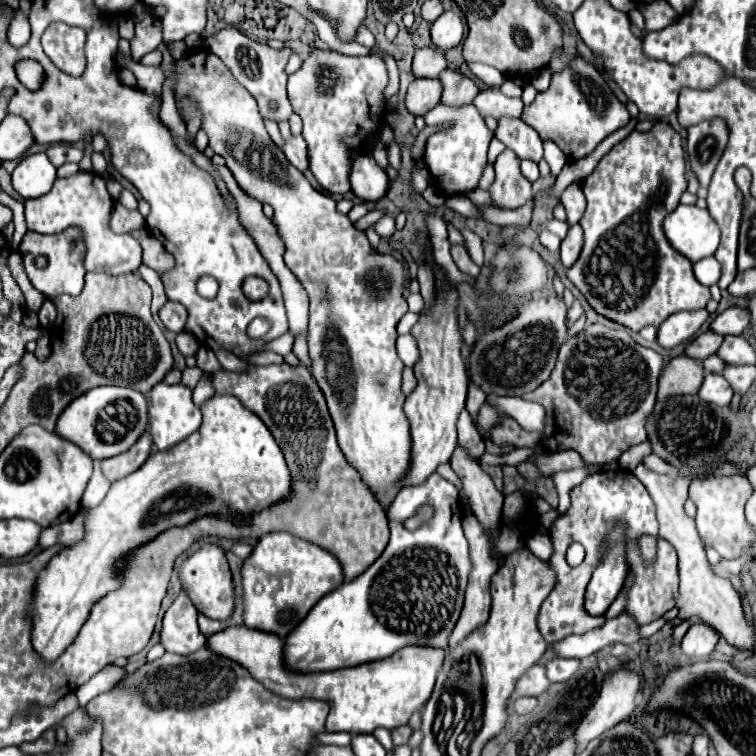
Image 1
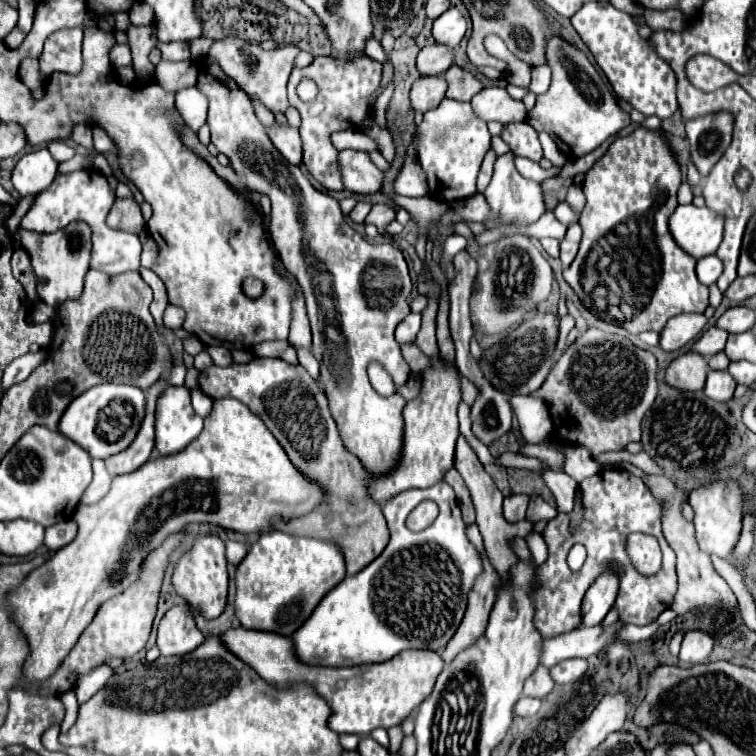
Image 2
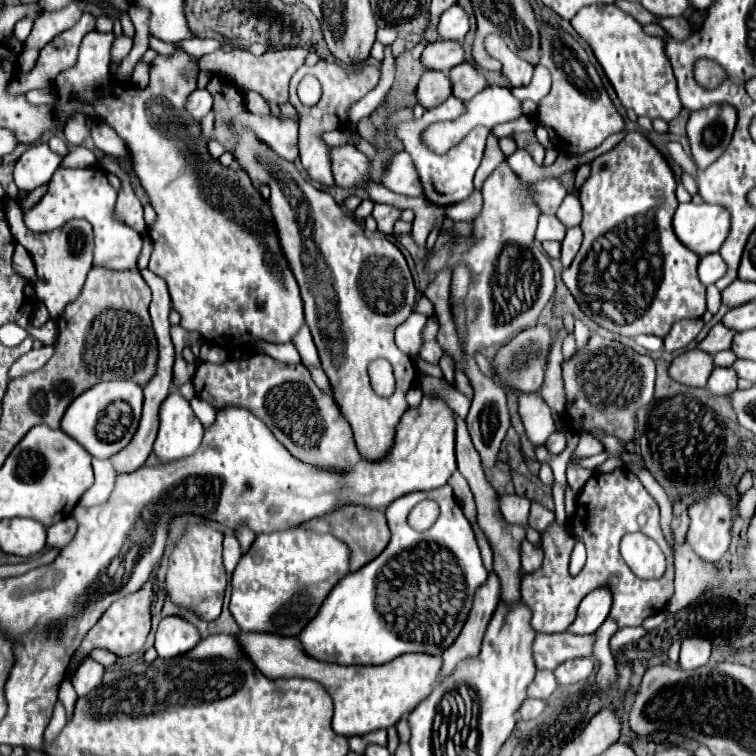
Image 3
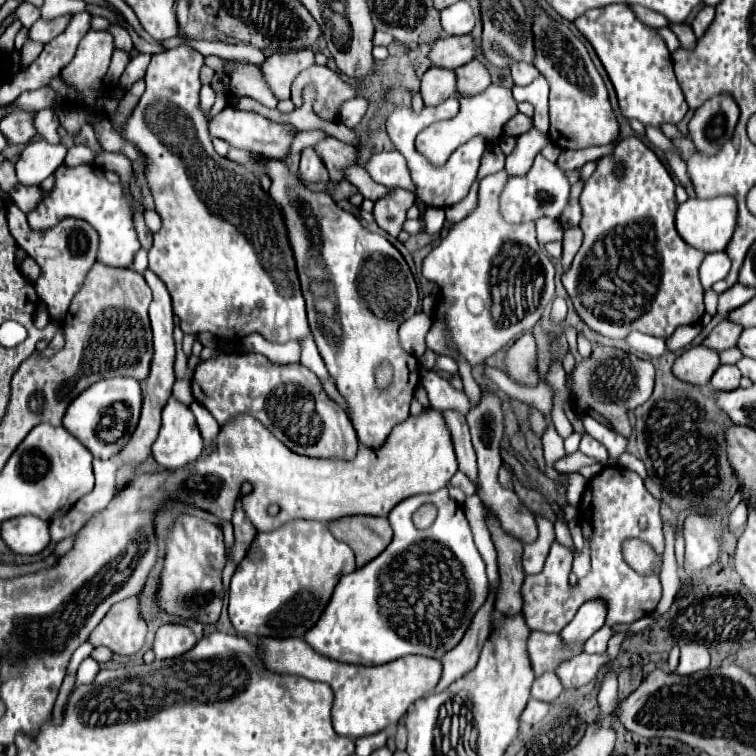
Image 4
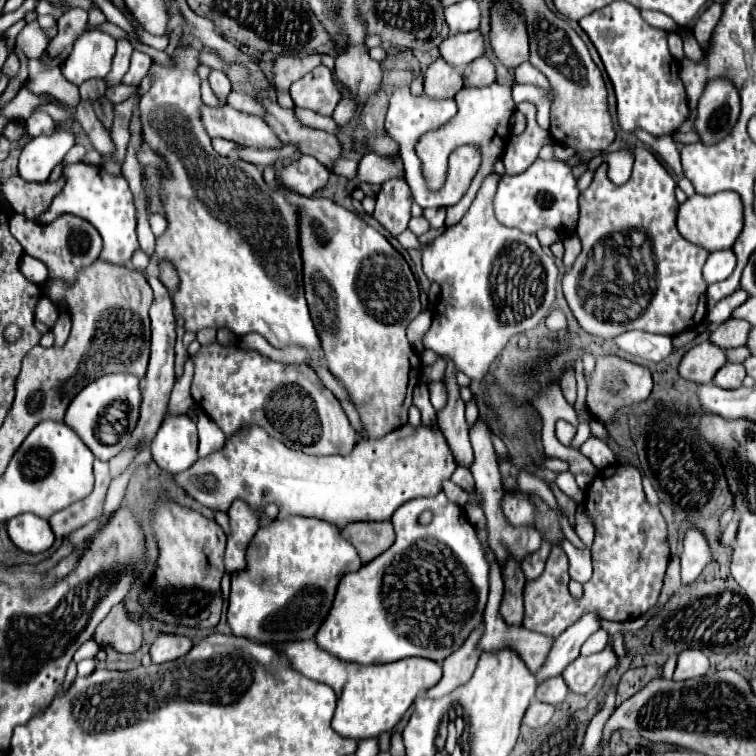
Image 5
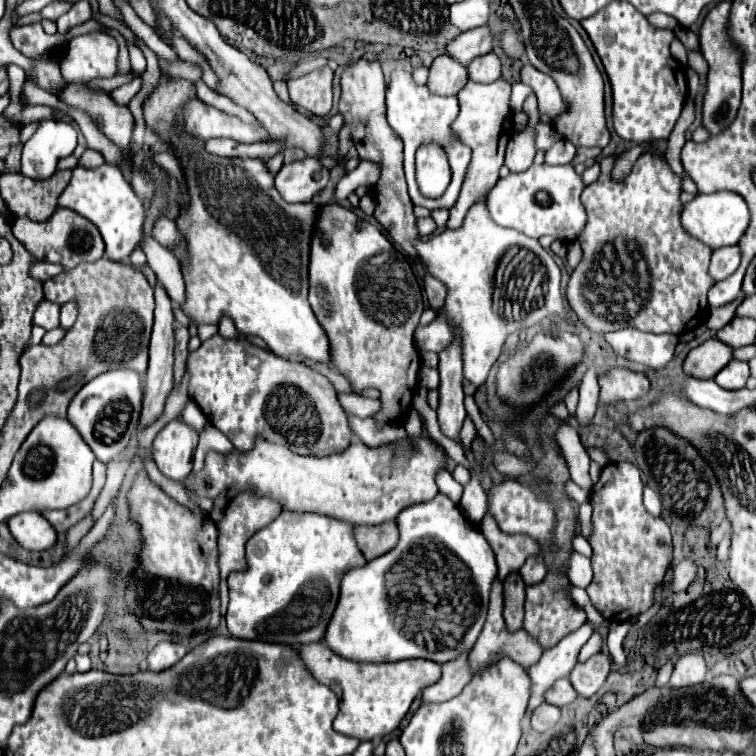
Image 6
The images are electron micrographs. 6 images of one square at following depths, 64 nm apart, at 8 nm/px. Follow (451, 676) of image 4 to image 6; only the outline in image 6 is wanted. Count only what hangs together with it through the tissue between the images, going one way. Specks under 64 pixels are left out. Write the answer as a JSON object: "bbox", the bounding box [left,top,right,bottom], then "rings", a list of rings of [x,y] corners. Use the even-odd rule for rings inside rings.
{"bbox":[422,656,472,704],"rings":[[[460,656],[460,660],[452,660],[442,666],[442,678],[436,684],[424,688],[422,704],[440,704],[450,700],[458,696],[470,680],[472,674],[468,672],[468,656]]]}

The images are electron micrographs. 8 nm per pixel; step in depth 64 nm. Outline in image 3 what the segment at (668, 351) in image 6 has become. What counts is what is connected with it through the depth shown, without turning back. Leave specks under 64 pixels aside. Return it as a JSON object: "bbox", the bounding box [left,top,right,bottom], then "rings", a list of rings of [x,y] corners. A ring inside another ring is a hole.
{"bbox":[634,334,664,352],"rings":[[[642,334],[642,336],[634,336],[634,342],[650,352],[660,352],[664,350],[664,342],[662,338],[656,338],[656,336],[648,336],[648,334]]]}

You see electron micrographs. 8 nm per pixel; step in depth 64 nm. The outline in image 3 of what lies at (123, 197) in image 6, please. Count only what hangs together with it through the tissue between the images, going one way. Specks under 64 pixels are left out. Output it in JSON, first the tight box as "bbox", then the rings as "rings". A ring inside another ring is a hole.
{"bbox":[24,166,142,270],"rings":[[[100,166],[90,168],[58,168],[48,184],[48,192],[42,200],[24,214],[24,222],[32,232],[48,232],[60,228],[72,218],[84,218],[94,228],[94,266],[110,270],[132,270],[136,268],[138,254],[142,250],[142,238],[136,230],[116,218],[116,196],[118,192],[108,184],[106,172]]]}

